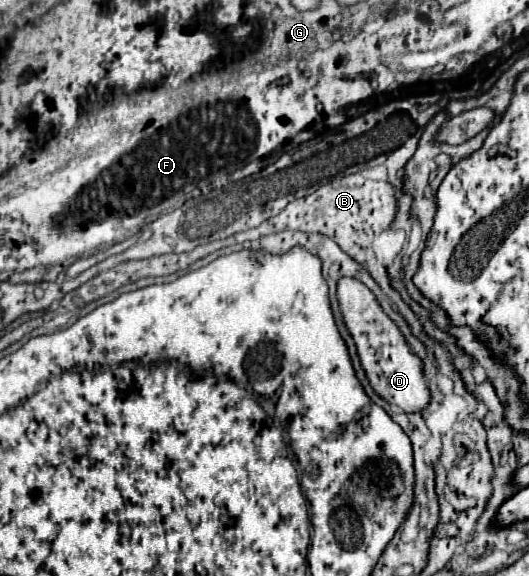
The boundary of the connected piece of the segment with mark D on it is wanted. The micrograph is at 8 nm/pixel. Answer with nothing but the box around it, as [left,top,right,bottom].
[337,277,431,413]

